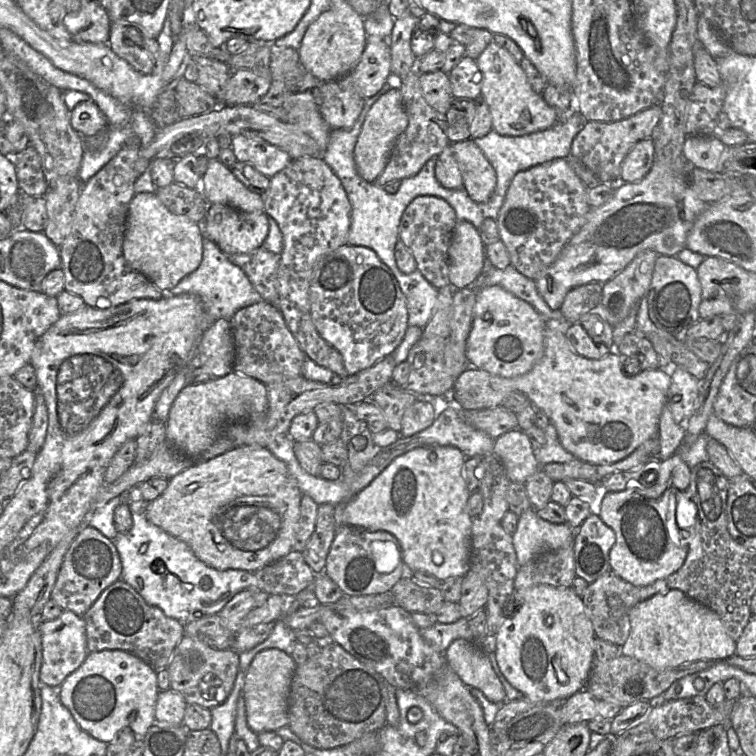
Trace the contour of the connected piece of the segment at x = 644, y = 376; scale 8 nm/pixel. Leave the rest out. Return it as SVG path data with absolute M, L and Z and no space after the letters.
M546 320L543 354L529 371L514 377L516 389L524 392L535 408L547 415L557 430L561 445L576 459L591 464L614 464L658 434L660 416L668 401L671 376L660 368L627 375L624 372L624 359L627 356L618 352L609 352L599 359L576 353L565 336L565 329L570 324Z

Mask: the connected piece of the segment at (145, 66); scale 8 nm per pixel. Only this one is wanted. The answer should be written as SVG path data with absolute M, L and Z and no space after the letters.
M125 20L110 21L108 44L118 57L144 74L160 75L167 61L154 38Z

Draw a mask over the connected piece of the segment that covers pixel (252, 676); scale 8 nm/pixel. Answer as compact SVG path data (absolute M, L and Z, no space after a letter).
M270 648L255 655L245 672L242 695L245 701L248 726L257 734L289 725L289 692L296 663L282 650Z

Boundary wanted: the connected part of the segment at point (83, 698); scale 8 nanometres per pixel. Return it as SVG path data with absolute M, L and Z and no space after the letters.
M123 650L88 653L81 666L58 688L61 703L70 711L79 727L109 744L123 728L129 727L136 739L143 739L155 722L159 693L157 671L135 655Z

